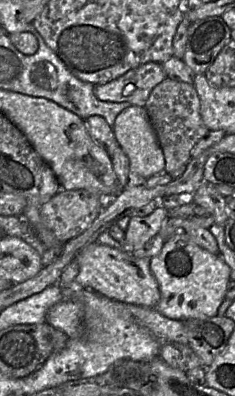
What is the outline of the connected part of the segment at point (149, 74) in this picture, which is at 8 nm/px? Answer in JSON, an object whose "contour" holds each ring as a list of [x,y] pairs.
{"contour":[[[147,62],[136,68],[130,69],[120,77],[106,83],[95,86],[95,96],[101,101],[128,102],[130,105],[144,107],[152,89],[166,78],[161,64]]]}

